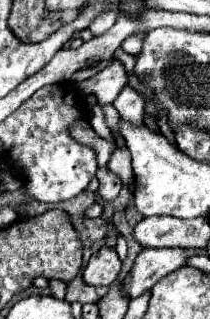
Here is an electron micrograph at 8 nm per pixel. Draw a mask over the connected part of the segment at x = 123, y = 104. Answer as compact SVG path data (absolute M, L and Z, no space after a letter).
M125 87L113 105L119 111L121 119L127 119L133 127L143 127L143 119L145 119L143 97L135 93L133 87Z

